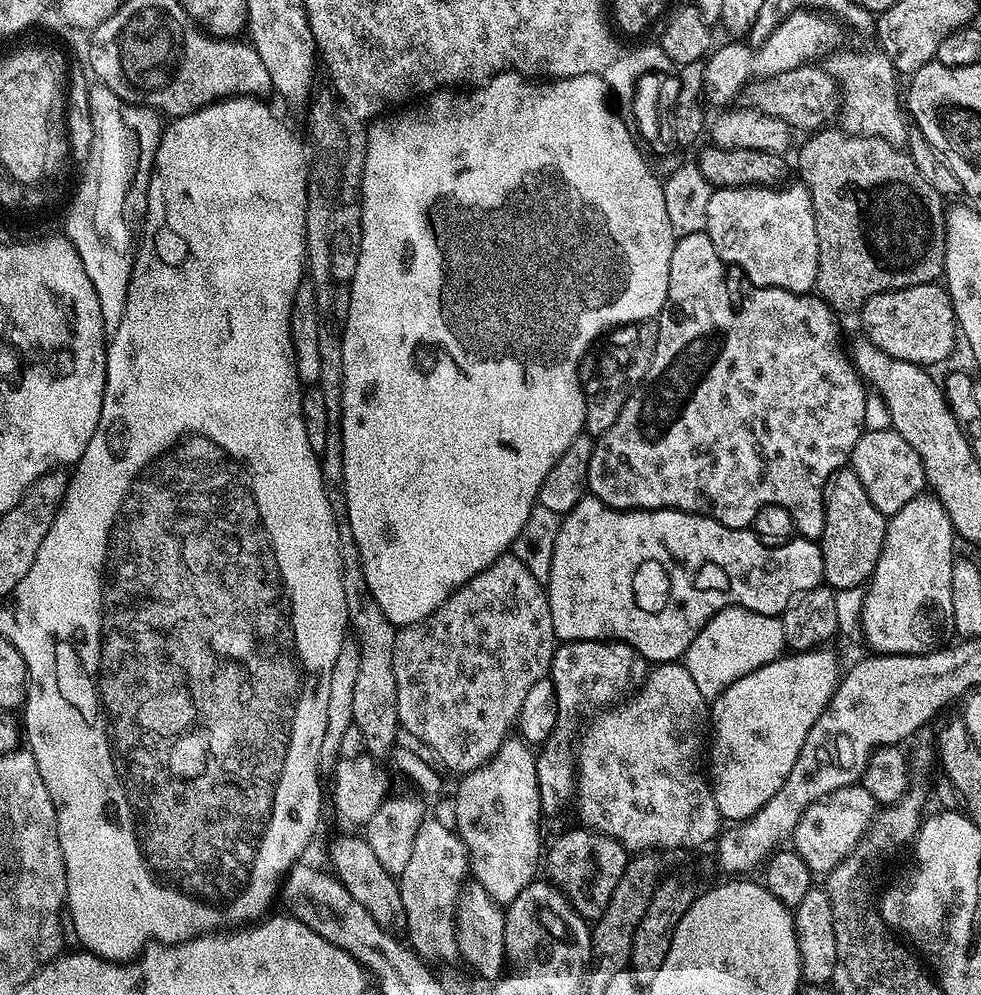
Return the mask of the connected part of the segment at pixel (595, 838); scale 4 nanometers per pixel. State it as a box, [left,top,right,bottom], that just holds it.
[546,826,630,922]

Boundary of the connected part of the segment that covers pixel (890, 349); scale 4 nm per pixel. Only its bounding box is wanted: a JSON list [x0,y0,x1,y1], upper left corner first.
[858,283,958,366]

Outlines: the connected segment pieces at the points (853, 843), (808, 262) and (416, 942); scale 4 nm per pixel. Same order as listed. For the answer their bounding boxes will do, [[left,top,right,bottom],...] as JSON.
[[794,786,878,874],[706,182,818,294],[398,818,469,961]]

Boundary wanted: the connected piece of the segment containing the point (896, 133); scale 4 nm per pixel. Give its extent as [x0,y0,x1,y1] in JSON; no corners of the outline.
[826,50,910,146]

